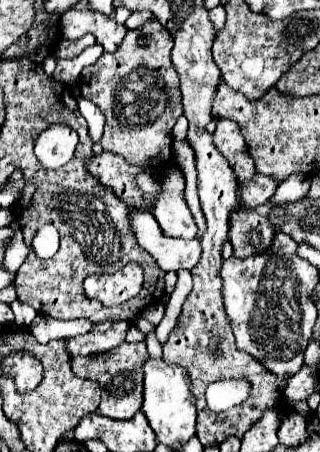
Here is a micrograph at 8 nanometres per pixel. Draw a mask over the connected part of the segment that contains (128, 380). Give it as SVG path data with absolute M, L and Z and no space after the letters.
M123 342L115 350L105 352L101 358L85 358L77 356L71 360L71 368L77 376L101 382L101 404L99 414L115 418L115 420L129 420L135 412L141 410L143 402L143 364L147 362L147 346L145 342Z

